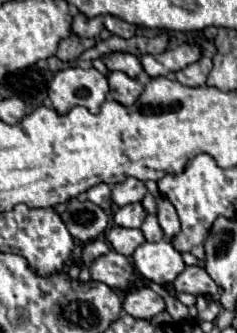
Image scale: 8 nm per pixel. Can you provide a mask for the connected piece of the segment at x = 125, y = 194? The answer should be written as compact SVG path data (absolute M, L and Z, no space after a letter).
M127 178L125 182L119 182L113 186L113 202L117 206L127 206L133 202L141 202L147 194L147 188L137 178Z

